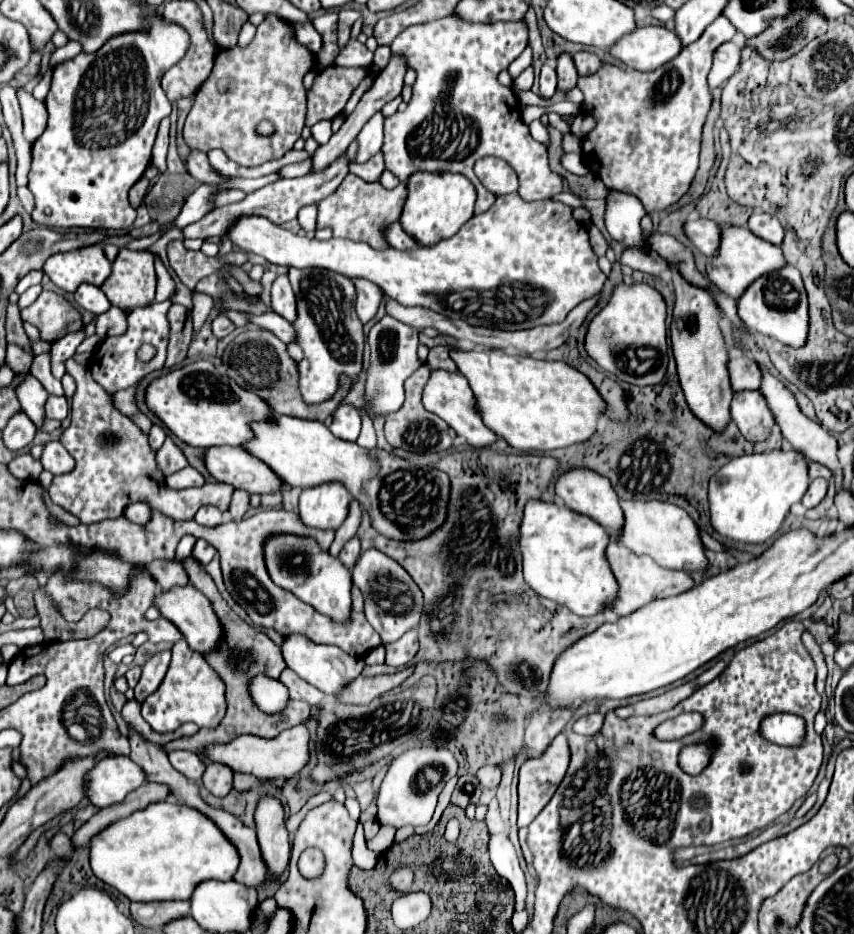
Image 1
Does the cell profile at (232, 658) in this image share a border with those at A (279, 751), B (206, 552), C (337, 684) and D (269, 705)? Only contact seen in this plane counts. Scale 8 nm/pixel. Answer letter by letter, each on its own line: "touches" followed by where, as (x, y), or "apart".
A: touches (251, 734)
B: touches (197, 561)
C: touches (282, 656)
D: touches (253, 700)

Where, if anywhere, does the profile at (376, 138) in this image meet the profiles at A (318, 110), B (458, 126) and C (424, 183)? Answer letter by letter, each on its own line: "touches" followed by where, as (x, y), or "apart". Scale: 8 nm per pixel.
A: apart
B: touches (383, 134)
C: apart

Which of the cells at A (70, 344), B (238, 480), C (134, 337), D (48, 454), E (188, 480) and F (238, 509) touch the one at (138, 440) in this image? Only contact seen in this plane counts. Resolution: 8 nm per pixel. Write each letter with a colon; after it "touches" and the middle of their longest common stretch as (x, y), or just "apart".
A: touches (64, 364)
B: touches (227, 484)
C: touches (98, 382)
D: touches (71, 456)
E: touches (180, 489)
F: touches (230, 501)

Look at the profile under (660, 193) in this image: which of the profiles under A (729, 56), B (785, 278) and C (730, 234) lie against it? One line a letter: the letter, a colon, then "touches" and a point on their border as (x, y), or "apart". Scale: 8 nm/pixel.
A: touches (712, 63)
B: apart
C: apart

